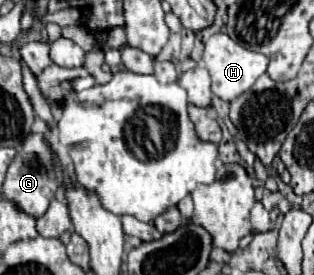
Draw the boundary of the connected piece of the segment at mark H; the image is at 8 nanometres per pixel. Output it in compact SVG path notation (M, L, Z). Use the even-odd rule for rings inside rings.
M222 32L214 34L208 40L202 62L212 76L212 92L226 102L232 102L246 90L250 90L252 84L258 80L258 76L262 76L266 72L266 66L268 66L268 58L264 54L242 48L238 42L234 42L228 34L222 34Z

